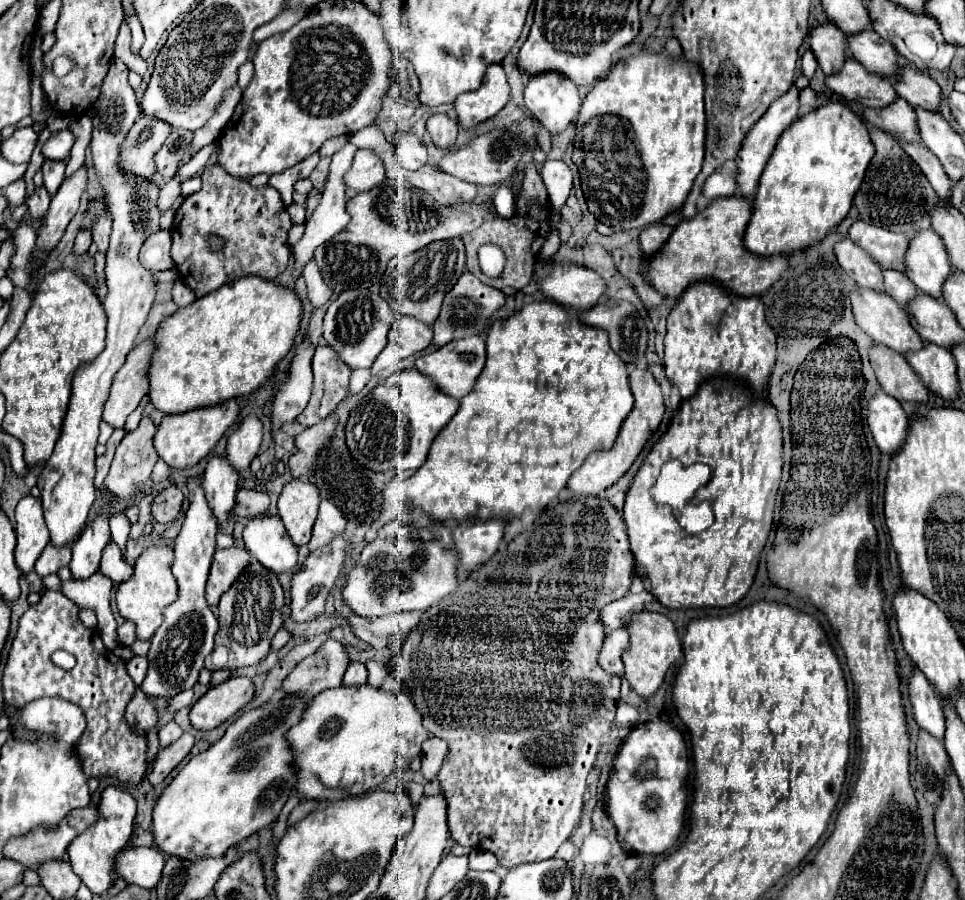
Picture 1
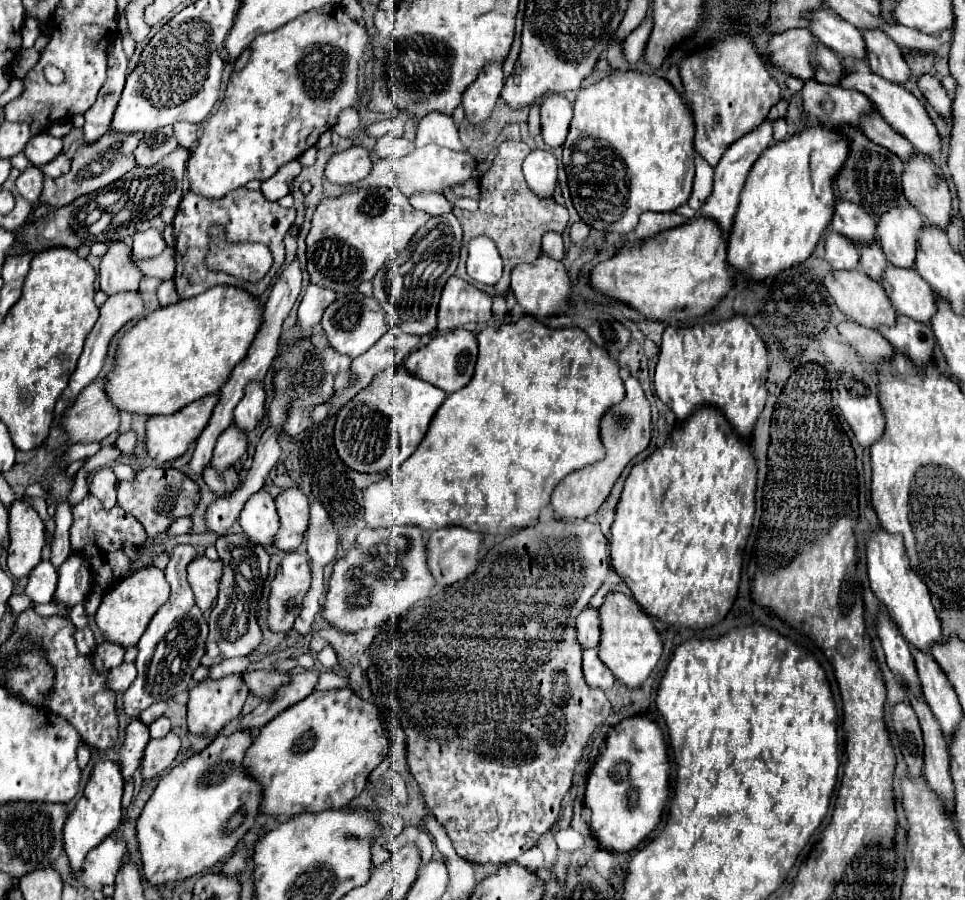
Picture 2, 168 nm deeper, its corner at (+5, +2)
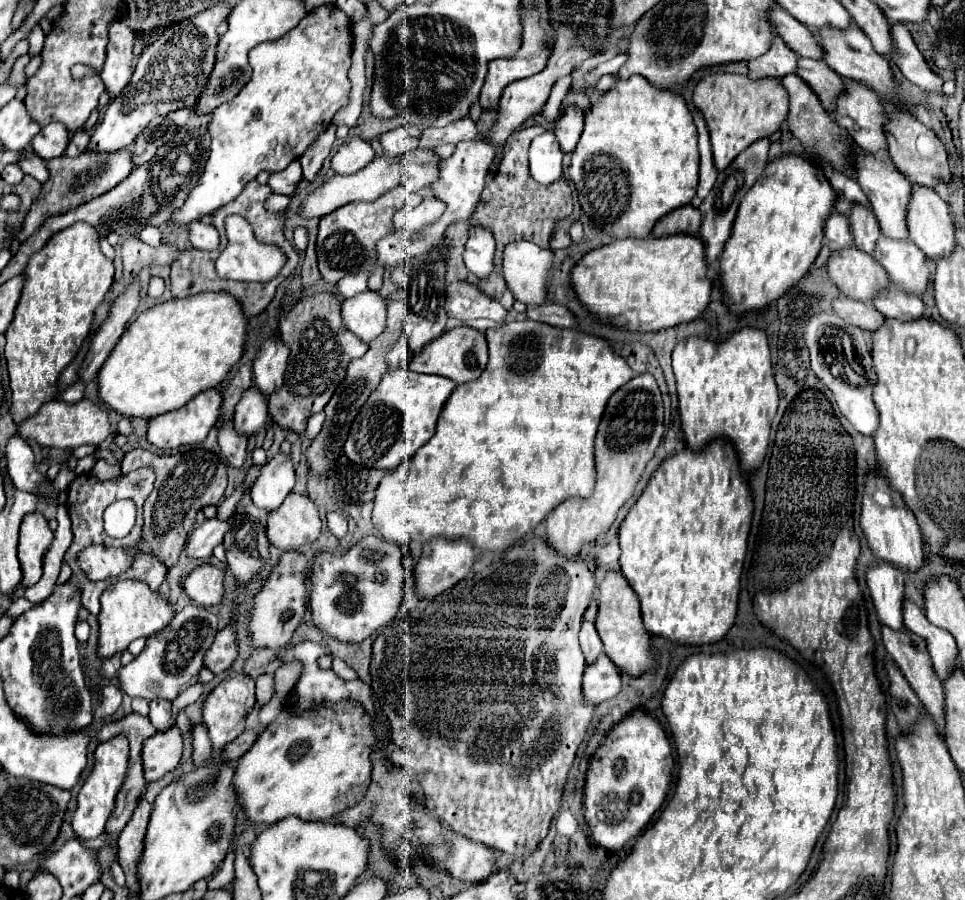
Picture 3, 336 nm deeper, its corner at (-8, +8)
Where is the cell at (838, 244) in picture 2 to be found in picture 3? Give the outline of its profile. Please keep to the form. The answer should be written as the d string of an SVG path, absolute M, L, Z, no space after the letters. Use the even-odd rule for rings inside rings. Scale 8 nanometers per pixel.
M833 212L831 216L827 216L827 224L823 228L823 234L825 234L825 246L829 246L831 250L853 246L849 220L847 220L847 216L843 216L839 212Z

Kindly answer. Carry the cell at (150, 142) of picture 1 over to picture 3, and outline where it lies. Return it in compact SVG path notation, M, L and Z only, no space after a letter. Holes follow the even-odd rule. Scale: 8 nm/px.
M121 150L121 152L113 152L113 154L93 154L93 152L83 152L77 158L53 158L47 160L47 170L49 170L49 180L43 184L39 196L33 200L29 212L23 218L23 224L19 228L19 232L15 232L9 240L7 246L17 240L17 242L25 242L41 224L43 220L51 218L51 216L59 216L63 212L69 212L71 208L77 208L105 192L109 192L113 186L117 186L121 180L127 178L127 174L133 170L133 162L131 162L131 152L129 150Z

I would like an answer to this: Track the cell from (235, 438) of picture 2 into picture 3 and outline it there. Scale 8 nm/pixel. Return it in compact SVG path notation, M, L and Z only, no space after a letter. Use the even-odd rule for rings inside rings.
M255 386L247 388L247 392L243 392L239 404L235 406L235 430L245 436L251 436L259 430L265 428L267 424L267 398L255 390Z

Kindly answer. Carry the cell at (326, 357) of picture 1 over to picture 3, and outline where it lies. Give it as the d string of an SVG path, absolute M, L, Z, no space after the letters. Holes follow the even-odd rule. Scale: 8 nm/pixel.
M317 292L311 298L301 298L293 304L293 308L289 308L281 320L279 320L279 332L283 336L283 340L289 344L291 354L289 354L289 362L287 362L287 370L285 370L285 378L283 378L283 388L269 398L269 416L273 418L275 424L295 430L297 434L305 434L305 426L307 420L315 414L321 412L325 408L325 404L329 402L329 398L333 396L335 388L343 382L347 366L353 358L359 358L367 352L367 344L363 340L359 340L351 330L347 330L343 326L341 320L341 300L335 294L329 292Z

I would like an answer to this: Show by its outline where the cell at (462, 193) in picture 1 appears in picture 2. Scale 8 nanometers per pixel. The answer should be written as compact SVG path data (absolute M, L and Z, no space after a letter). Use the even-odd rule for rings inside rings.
M414 194L410 196L410 204L416 210L424 210L432 216L452 212L452 200L448 200L444 194Z

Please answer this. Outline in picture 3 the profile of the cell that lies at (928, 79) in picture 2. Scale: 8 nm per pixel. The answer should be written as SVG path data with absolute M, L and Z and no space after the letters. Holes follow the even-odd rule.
M891 22L891 36L893 36L895 52L891 52L891 56L887 56L887 58L897 64L897 68L909 82L917 84L925 92L941 94L943 80L929 70L925 58L913 44L913 38L911 38L909 30L905 28L905 24Z

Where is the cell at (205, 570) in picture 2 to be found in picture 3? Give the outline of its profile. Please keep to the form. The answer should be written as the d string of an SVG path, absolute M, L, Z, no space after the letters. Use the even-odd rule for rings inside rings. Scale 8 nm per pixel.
M201 564L187 576L183 590L197 606L211 608L223 598L223 578L225 570L211 564Z

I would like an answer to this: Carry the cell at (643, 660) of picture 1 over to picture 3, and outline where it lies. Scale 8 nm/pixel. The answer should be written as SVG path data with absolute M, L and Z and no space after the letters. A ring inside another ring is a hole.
M605 572L603 580L597 586L597 618L595 628L603 642L603 652L611 658L611 662L629 676L641 676L655 664L655 656L651 652L651 636L643 628L639 598L633 588L619 572Z

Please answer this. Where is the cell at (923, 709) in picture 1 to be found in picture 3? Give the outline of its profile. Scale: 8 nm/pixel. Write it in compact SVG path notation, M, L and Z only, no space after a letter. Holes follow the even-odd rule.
M881 560L865 570L865 580L879 616L879 622L901 630L903 628L903 584L905 572L899 568L891 568L891 564L883 564Z

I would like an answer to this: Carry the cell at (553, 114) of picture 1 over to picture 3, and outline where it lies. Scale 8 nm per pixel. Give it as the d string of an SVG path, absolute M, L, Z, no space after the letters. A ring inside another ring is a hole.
M569 106L555 124L555 136L559 140L563 154L569 154L575 150L581 132L583 132L583 112L575 106Z

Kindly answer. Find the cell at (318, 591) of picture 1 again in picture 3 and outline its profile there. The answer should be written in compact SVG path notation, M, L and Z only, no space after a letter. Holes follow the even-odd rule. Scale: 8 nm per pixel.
M299 552L281 554L277 566L271 570L269 578L265 580L261 592L255 594L251 602L253 602L251 622L249 622L251 646L255 650L287 646L307 610L307 558Z

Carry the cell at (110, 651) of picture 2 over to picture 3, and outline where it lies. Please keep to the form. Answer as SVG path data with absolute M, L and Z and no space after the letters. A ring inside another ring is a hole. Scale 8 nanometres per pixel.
M115 654L115 656L111 656L109 660L105 660L101 664L101 674L103 674L103 678L113 680L117 676L119 668L121 668L121 654Z

